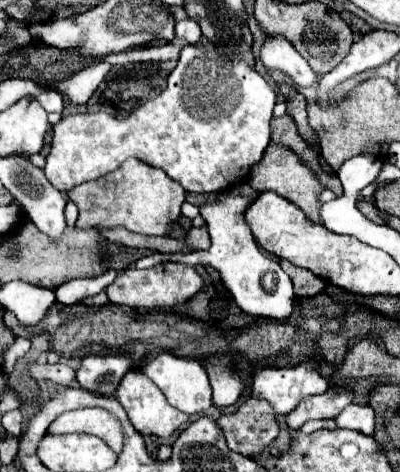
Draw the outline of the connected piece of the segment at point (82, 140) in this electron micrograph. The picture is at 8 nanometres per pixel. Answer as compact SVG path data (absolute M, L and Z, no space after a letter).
M205 44L183 46L179 64L169 74L167 82L169 86L165 92L141 103L128 115L117 118L105 112L85 112L69 114L59 124L55 124L53 144L47 156L49 164L45 168L49 182L59 192L69 192L83 182L97 180L117 170L127 158L139 158L149 166L161 168L175 182L179 182L185 192L221 192L229 186L247 182L251 168L259 164L265 148L271 142L269 122L273 116L273 106L277 102L275 90L259 72L249 68L245 62L241 62L241 66L235 66L227 58L219 56L213 46Z

